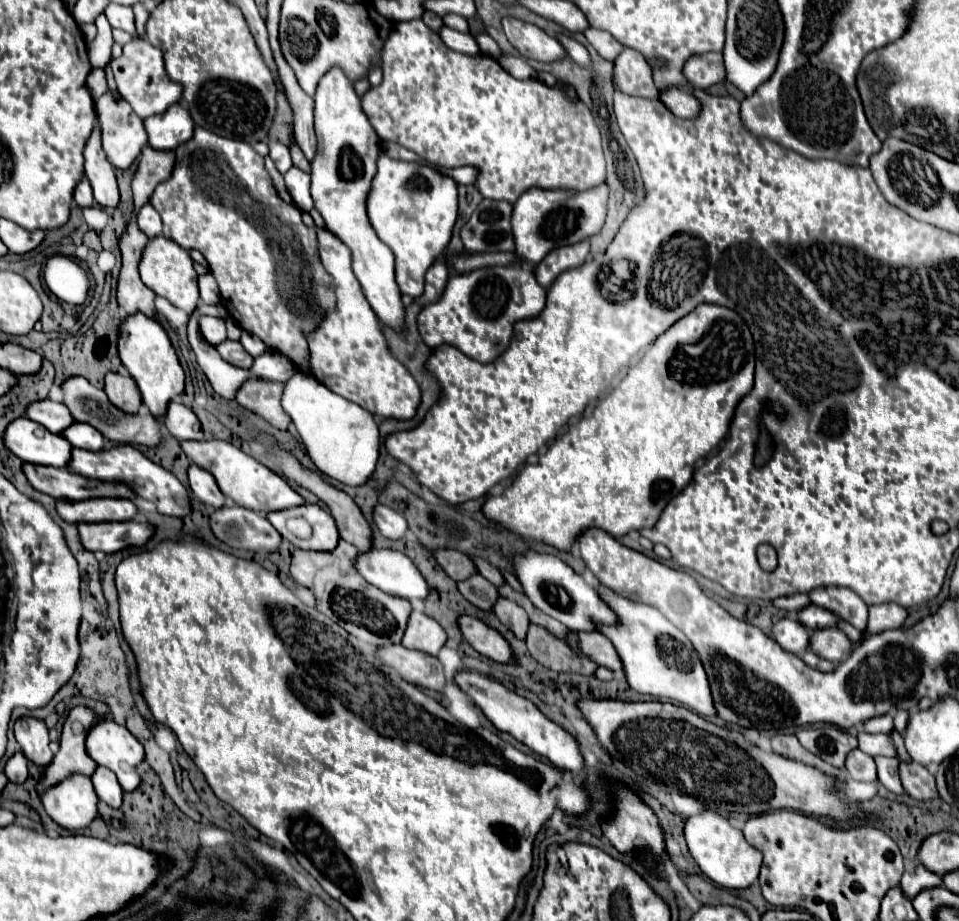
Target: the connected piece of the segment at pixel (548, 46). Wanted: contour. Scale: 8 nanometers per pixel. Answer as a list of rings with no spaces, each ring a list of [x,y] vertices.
[[[505,17],[501,23],[509,43],[523,57],[537,59],[537,61],[555,61],[561,55],[565,55],[563,45],[555,37],[541,31],[537,25],[519,21],[515,17]]]

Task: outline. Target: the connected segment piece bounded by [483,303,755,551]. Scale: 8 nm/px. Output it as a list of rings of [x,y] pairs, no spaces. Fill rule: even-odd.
[[[697,305],[697,309],[693,309],[691,313],[687,313],[681,321],[677,321],[677,325],[669,327],[661,337],[657,337],[657,341],[645,351],[645,355],[641,357],[641,361],[637,365],[633,365],[627,375],[619,381],[619,385],[605,397],[599,401],[599,405],[595,407],[595,411],[589,417],[579,419],[575,425],[569,427],[569,431],[561,437],[557,437],[557,441],[549,447],[549,451],[545,455],[541,455],[539,463],[531,463],[525,465],[525,469],[521,471],[521,475],[515,477],[513,485],[509,489],[505,489],[501,495],[497,497],[489,497],[487,503],[483,505],[483,513],[487,519],[497,521],[499,525],[507,527],[509,531],[515,531],[521,537],[529,537],[529,539],[541,539],[561,551],[567,551],[571,547],[571,543],[575,541],[575,537],[585,531],[587,527],[599,527],[603,531],[607,531],[613,537],[621,537],[627,535],[629,531],[639,531],[643,527],[653,527],[663,511],[663,507],[677,495],[681,493],[681,489],[685,485],[689,485],[691,481],[691,473],[693,473],[693,463],[699,457],[705,457],[729,431],[729,423],[733,419],[735,407],[737,403],[751,391],[753,387],[753,373],[755,373],[755,351],[753,351],[753,335],[749,333],[745,321],[741,323],[741,317],[721,305]]]

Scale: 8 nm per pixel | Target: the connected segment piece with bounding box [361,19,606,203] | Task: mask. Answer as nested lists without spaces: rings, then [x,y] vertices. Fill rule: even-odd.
[[[413,19],[413,21],[403,21],[403,23],[395,23],[385,45],[383,45],[383,53],[381,53],[381,69],[383,69],[383,81],[379,87],[371,87],[363,97],[361,97],[361,107],[365,111],[365,115],[369,117],[375,133],[381,137],[381,141],[393,141],[399,143],[405,149],[415,151],[419,157],[427,159],[433,165],[439,167],[463,167],[463,165],[471,165],[475,167],[477,179],[475,179],[475,187],[479,189],[479,193],[485,199],[499,199],[499,201],[509,201],[515,203],[521,193],[525,193],[531,187],[541,187],[541,189],[575,189],[576,192],[593,189],[597,185],[601,185],[606,178],[606,163],[603,154],[601,137],[599,137],[599,129],[597,123],[593,119],[593,115],[589,113],[589,109],[585,107],[583,101],[573,101],[569,99],[567,91],[565,91],[565,83],[557,81],[557,85],[549,87],[545,83],[541,83],[539,79],[525,79],[519,81],[515,77],[511,77],[495,59],[491,59],[489,55],[461,55],[457,51],[451,51],[443,45],[443,41],[439,39],[439,35],[429,29],[421,19]]]

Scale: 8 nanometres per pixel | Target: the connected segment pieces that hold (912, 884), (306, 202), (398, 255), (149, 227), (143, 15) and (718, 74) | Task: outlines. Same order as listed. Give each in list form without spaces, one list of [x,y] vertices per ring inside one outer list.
[[[907,861],[905,873],[903,873],[899,885],[901,885],[903,893],[905,893],[909,899],[913,899],[921,889],[927,889],[927,887],[939,887],[941,883],[943,883],[941,877],[939,877],[937,873],[925,869],[919,861],[913,861],[913,863]]]
[[[291,167],[287,173],[285,173],[285,187],[293,199],[293,203],[297,205],[299,211],[303,213],[309,213],[313,209],[313,199],[311,199],[311,193],[309,193],[309,175],[303,173],[301,169],[297,167]]]
[[[385,153],[377,159],[377,173],[367,195],[367,215],[379,239],[395,253],[395,275],[403,295],[421,297],[425,273],[447,249],[457,219],[457,183],[439,171],[395,161]]]
[[[151,203],[143,205],[143,209],[141,209],[139,215],[137,215],[137,223],[139,223],[139,229],[141,229],[149,239],[161,235],[161,217],[159,217],[159,213],[153,209]]]
[[[137,3],[133,7],[133,12],[135,15],[135,26],[136,31],[139,33],[139,37],[145,37],[145,23],[149,19],[149,11],[145,10],[141,3]]]
[[[723,53],[695,55],[685,63],[683,73],[693,85],[697,85],[701,89],[707,89],[715,83],[721,83],[721,81],[725,81]]]

